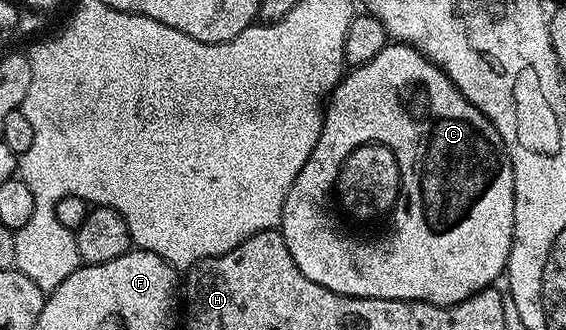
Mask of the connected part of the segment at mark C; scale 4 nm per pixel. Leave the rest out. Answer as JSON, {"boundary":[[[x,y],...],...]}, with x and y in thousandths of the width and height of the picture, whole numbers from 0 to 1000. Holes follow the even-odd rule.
{"boundary":[[[686,130],[661,179],[654,179],[645,197],[617,206],[602,233],[594,267],[587,273],[585,294],[576,309],[572,333],[572,370],[569,397],[562,409],[562,433],[555,433],[555,458],[548,458],[548,482],[534,494],[534,518],[527,518],[527,542],[519,542],[519,567],[512,567],[512,591],[505,591],[502,636],[495,655],[491,685],[505,724],[505,748],[512,748],[512,773],[519,797],[527,797],[527,821],[541,833],[541,845],[555,845],[555,858],[569,858],[592,888],[618,894],[620,900],[666,900],[668,906],[689,906],[691,912],[751,912],[761,924],[807,924],[830,894],[860,876],[878,861],[876,848],[892,836],[898,809],[898,776],[905,758],[905,703],[908,700],[908,530],[905,497],[898,488],[898,464],[890,455],[887,421],[880,397],[809,276],[809,264],[792,230],[783,221],[767,188],[753,179],[730,136],[712,130]],[[675,436],[696,464],[707,509],[708,555],[707,591],[689,645],[693,661],[693,697],[680,718],[666,730],[634,730],[629,718],[613,718],[608,706],[594,697],[594,670],[580,636],[580,594],[588,594],[597,542],[599,512],[606,488],[634,439]]]}

